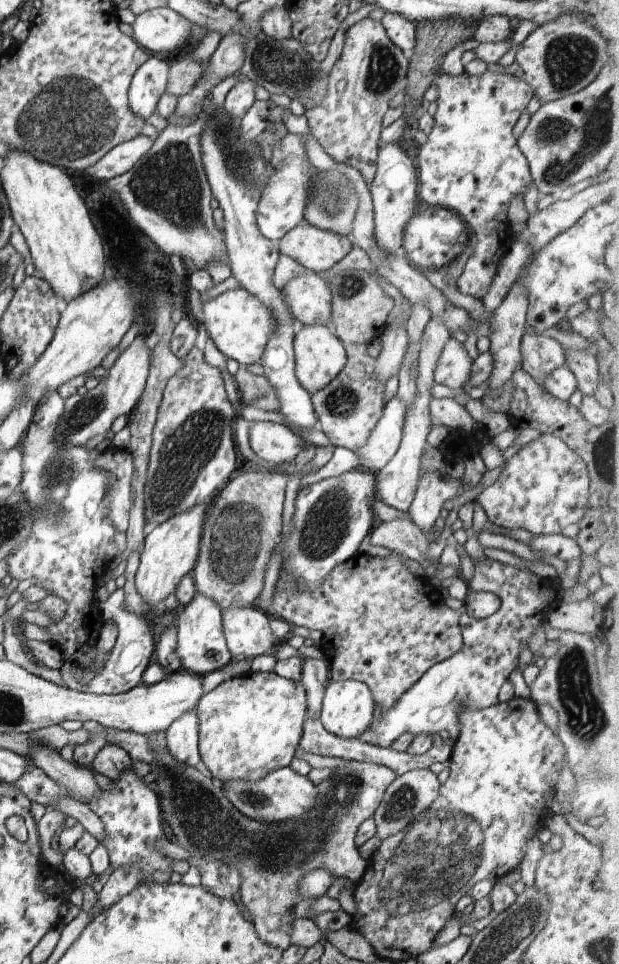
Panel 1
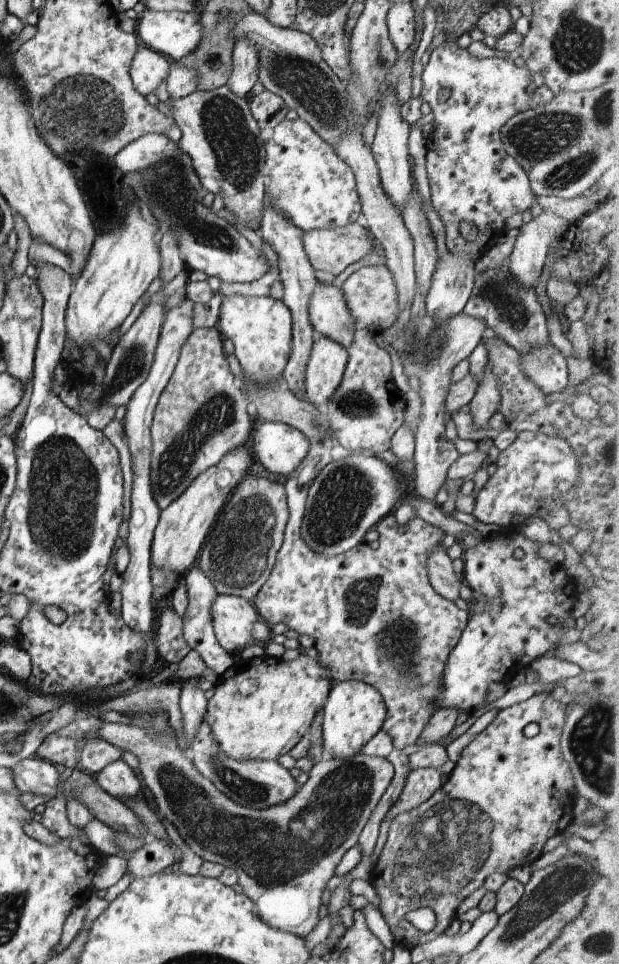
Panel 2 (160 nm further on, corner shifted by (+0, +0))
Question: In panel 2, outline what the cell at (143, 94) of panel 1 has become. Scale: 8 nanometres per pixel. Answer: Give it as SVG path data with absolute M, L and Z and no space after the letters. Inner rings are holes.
M140 43L129 68L134 88L144 98L146 94L154 93L154 89L169 75L170 62L167 56Z

